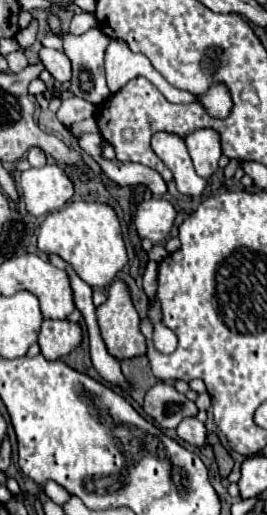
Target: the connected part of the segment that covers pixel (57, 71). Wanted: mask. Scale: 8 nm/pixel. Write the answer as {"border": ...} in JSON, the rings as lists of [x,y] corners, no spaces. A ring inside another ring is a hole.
{"border":[[[40,48],[38,52],[40,62],[44,64],[44,68],[58,80],[58,82],[66,82],[72,76],[72,64],[66,58],[64,52],[52,50],[52,48]]]}

